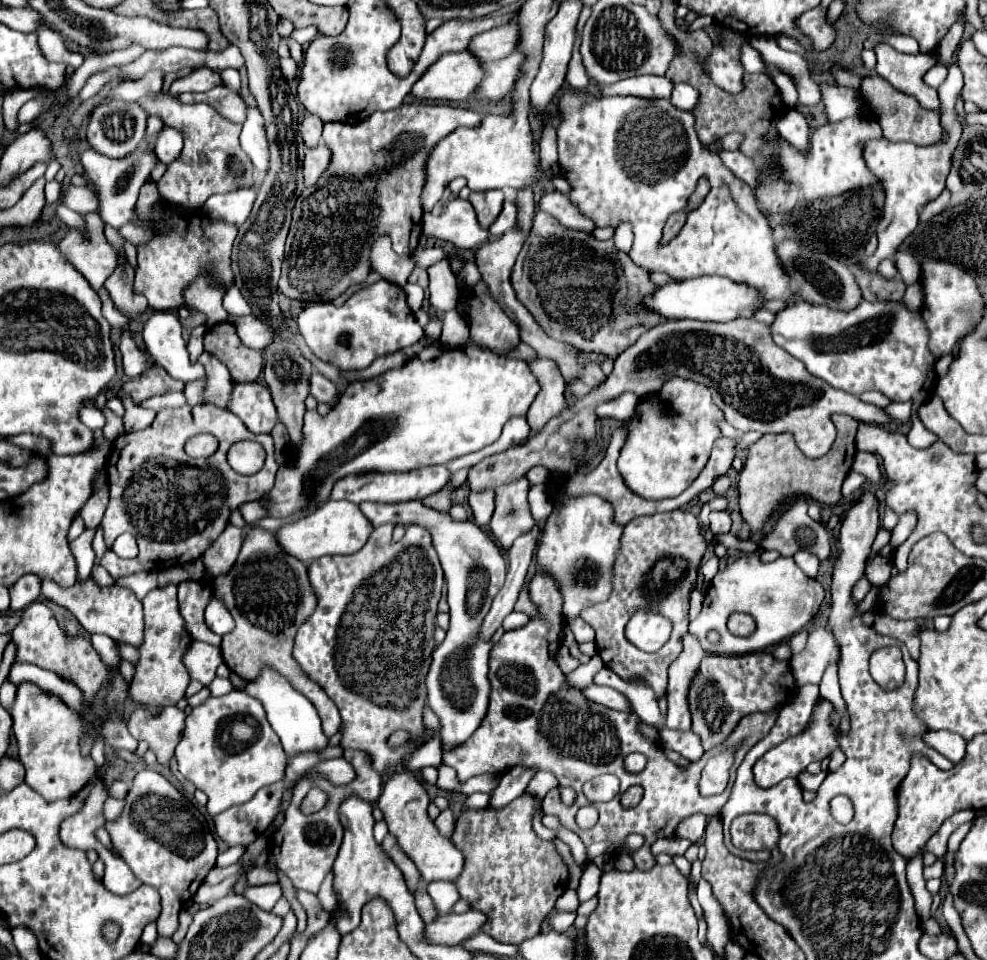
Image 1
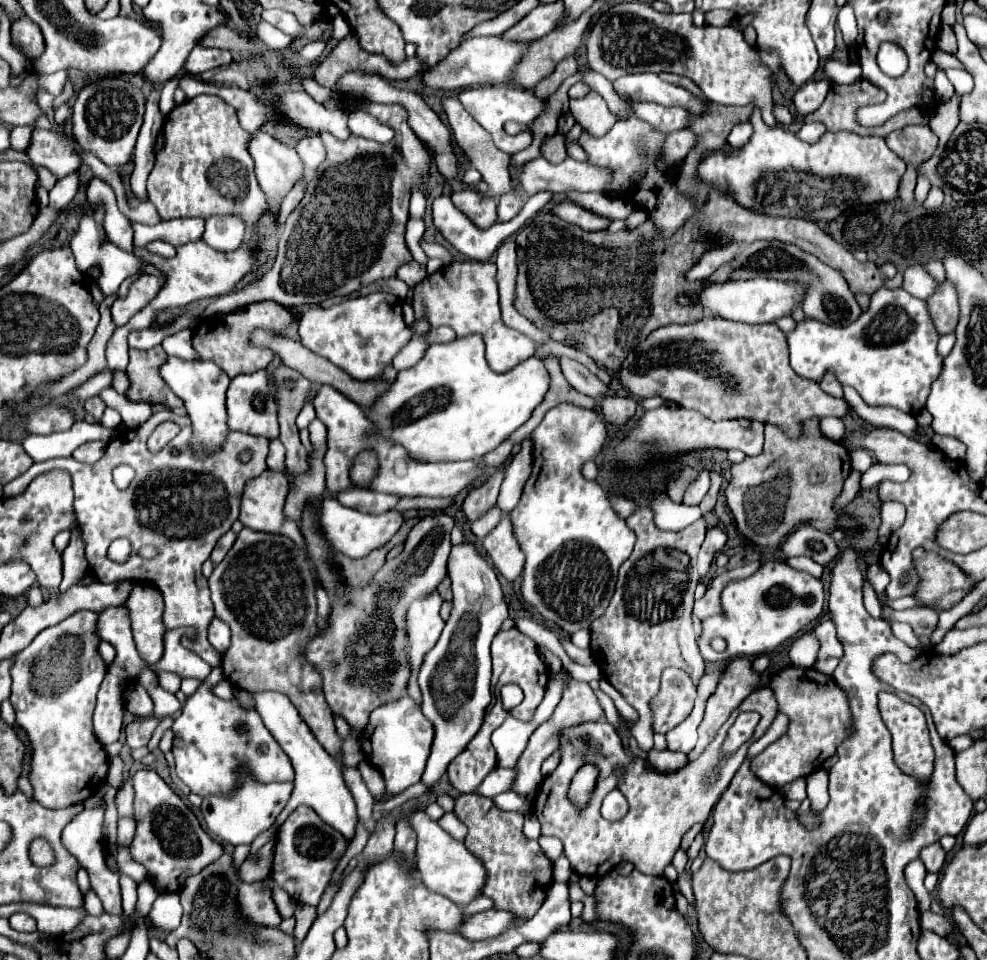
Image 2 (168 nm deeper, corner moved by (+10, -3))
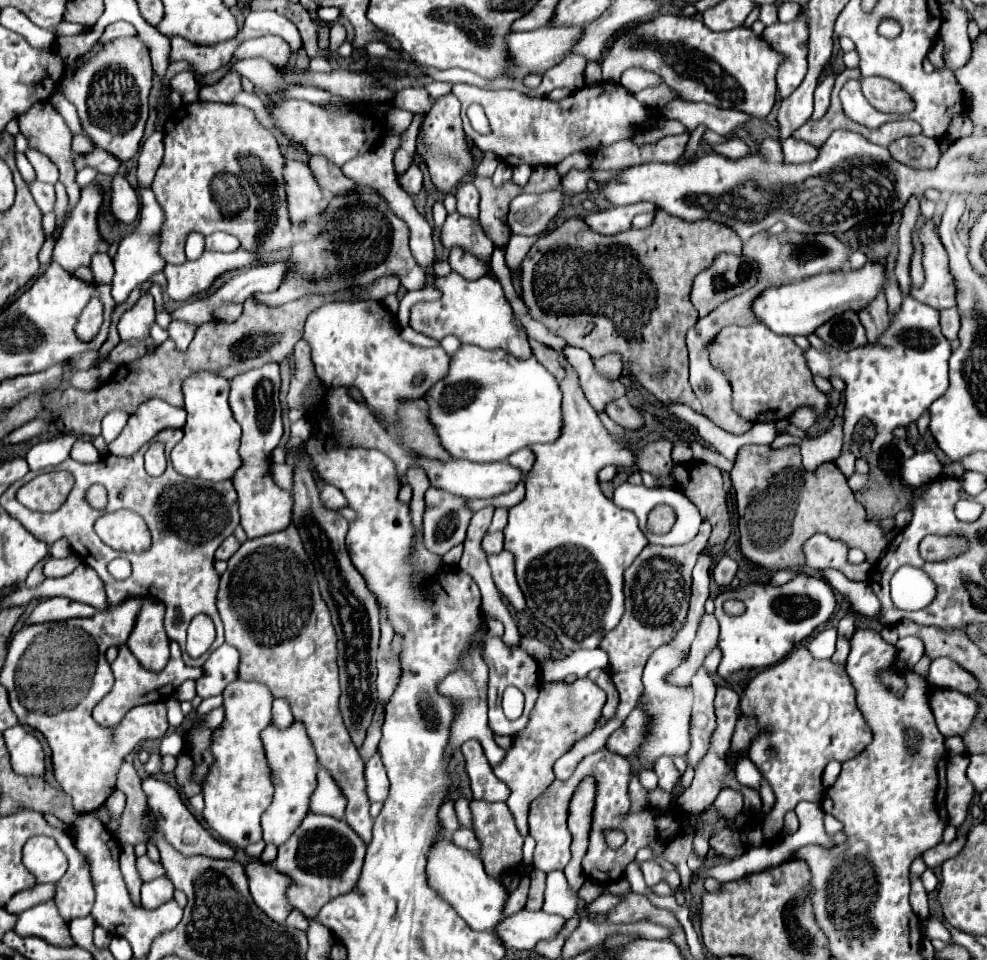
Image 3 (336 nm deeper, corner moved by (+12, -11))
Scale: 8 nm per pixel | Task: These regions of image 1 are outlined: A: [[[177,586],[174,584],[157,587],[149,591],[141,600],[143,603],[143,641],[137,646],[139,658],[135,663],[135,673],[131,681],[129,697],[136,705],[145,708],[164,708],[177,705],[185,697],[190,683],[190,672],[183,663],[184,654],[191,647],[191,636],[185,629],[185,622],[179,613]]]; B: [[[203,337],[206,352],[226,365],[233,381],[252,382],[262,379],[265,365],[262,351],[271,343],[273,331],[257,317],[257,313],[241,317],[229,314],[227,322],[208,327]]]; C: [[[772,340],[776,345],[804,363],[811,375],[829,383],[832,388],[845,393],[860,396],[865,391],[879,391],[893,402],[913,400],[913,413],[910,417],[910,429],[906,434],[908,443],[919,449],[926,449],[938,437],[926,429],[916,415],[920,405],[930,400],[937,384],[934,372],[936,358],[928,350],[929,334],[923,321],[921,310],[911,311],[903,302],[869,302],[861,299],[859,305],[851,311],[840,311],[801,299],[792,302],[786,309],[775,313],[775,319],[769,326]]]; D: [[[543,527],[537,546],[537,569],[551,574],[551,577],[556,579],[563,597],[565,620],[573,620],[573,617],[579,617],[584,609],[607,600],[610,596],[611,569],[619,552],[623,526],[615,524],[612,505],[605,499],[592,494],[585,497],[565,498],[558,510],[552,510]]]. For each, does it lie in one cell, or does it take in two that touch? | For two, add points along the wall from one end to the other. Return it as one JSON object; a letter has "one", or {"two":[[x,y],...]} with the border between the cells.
{"A":"one","B":{"two":[[226,322],[234,327],[235,333],[242,343],[249,348],[261,351]]},"C":"one","D":"one"}

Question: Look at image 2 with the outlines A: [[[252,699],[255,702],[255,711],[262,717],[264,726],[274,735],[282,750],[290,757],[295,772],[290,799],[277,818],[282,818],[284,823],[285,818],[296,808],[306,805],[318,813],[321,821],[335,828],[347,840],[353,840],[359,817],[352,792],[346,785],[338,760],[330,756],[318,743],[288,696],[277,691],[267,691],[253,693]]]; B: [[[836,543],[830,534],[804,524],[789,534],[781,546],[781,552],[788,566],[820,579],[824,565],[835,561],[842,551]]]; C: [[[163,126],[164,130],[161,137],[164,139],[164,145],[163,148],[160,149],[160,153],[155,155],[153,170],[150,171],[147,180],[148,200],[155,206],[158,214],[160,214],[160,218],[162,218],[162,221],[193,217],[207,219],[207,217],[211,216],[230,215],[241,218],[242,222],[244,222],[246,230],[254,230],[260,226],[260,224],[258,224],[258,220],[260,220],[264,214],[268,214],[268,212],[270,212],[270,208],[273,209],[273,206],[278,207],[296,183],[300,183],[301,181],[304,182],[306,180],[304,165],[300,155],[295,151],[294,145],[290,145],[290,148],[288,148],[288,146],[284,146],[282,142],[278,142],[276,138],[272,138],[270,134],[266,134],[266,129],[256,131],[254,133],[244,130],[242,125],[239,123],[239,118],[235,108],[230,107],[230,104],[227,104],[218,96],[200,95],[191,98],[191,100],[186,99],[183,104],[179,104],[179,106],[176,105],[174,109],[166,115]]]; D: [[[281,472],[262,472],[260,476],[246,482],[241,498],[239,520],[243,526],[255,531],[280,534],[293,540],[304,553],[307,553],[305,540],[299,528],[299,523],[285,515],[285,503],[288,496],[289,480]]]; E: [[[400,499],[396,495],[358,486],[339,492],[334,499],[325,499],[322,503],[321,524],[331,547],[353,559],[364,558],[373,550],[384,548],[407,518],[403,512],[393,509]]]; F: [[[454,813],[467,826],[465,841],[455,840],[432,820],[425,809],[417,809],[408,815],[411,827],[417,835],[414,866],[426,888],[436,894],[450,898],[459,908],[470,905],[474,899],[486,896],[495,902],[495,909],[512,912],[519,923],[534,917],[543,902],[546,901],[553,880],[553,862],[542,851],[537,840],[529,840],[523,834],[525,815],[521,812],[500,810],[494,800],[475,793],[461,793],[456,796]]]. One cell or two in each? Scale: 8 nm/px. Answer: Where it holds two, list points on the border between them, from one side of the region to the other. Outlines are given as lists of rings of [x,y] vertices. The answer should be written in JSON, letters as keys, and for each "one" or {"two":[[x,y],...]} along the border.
{"A":"one","B":{"two":[[786,558],[788,556],[806,556],[823,565]]},"C":{"two":[[253,133],[248,141],[248,150],[253,160],[256,179],[272,206]]},"D":"one","E":{"two":[[332,499],[367,513],[378,514],[393,510]]},"F":{"two":[[464,841],[463,844],[481,861],[485,868],[486,880],[482,888],[483,895]]}}

